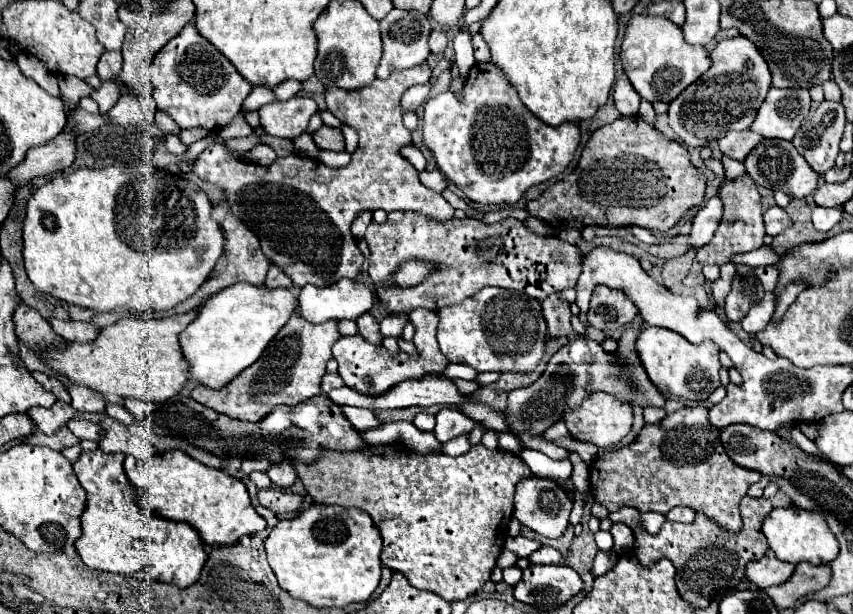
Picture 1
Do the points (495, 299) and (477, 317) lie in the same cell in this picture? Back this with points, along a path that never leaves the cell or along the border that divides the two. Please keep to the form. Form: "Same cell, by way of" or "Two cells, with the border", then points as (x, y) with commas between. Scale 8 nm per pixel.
Same cell, by way of (486, 311)

